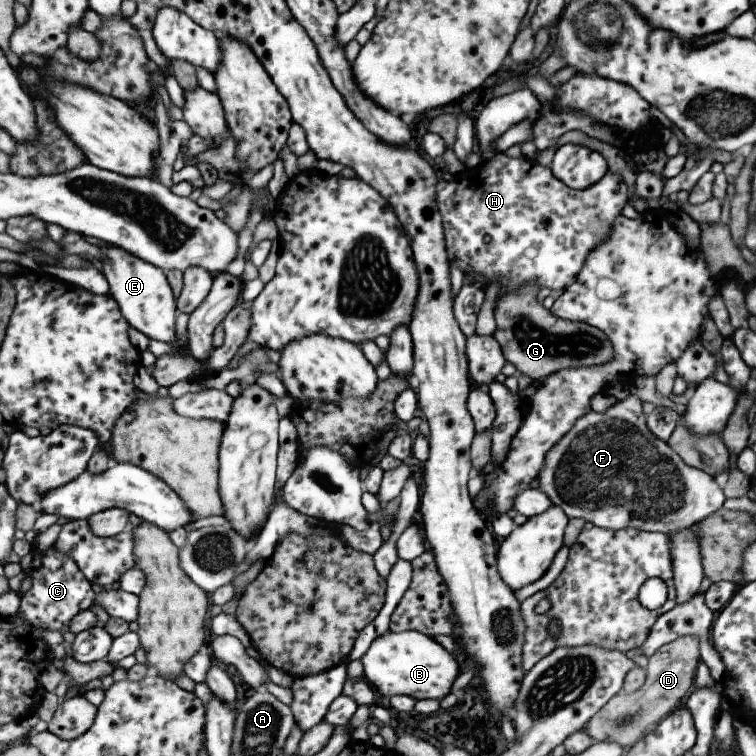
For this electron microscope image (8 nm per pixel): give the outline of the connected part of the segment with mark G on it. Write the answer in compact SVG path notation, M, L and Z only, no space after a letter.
M526 285L525 289L518 289L517 293L506 293L505 297L500 297L496 303L497 329L493 335L501 344L505 359L517 368L518 373L544 379L564 369L599 367L615 357L613 344L604 331L586 323L555 317L550 309L546 309L538 301L538 291L536 285Z

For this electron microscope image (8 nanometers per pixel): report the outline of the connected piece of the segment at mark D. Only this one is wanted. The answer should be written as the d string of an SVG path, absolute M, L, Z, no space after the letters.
M686 635L661 646L648 658L644 684L632 694L613 696L590 720L584 730L595 741L614 741L626 750L649 733L663 718L683 706L695 684L695 674L702 661L700 639Z

